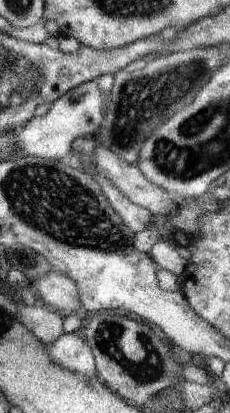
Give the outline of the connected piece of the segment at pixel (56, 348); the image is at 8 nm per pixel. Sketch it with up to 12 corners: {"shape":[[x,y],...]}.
{"shape":[[80,333],[47,345],[53,362],[91,378],[96,362]]}

